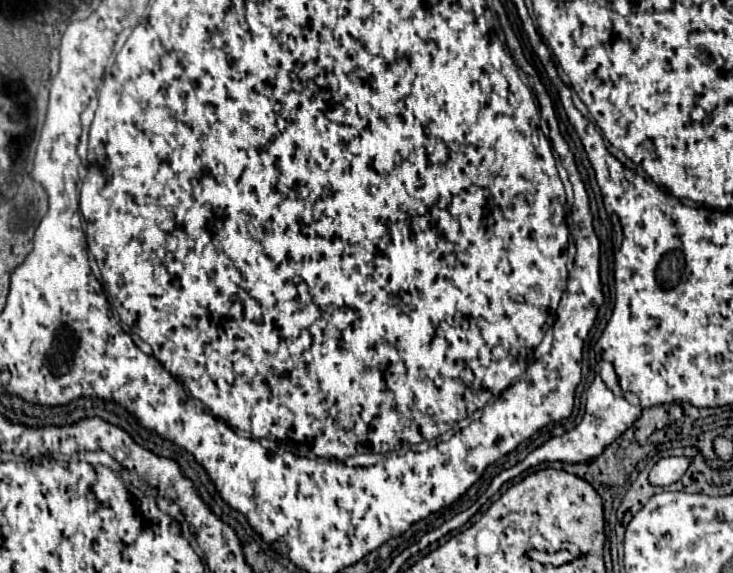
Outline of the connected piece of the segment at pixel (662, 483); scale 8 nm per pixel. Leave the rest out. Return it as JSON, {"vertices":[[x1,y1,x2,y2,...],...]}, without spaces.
{"vertices":[[666,457,666,459,660,459,652,467,652,471,648,475,648,481,654,487,666,487,666,485,676,483,684,475,686,469,688,469,688,459,686,457]]}

